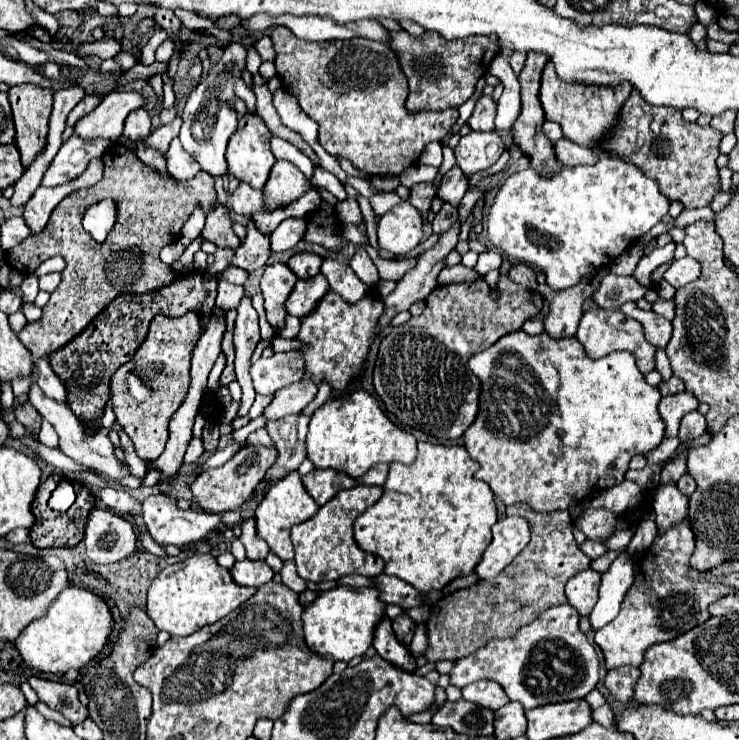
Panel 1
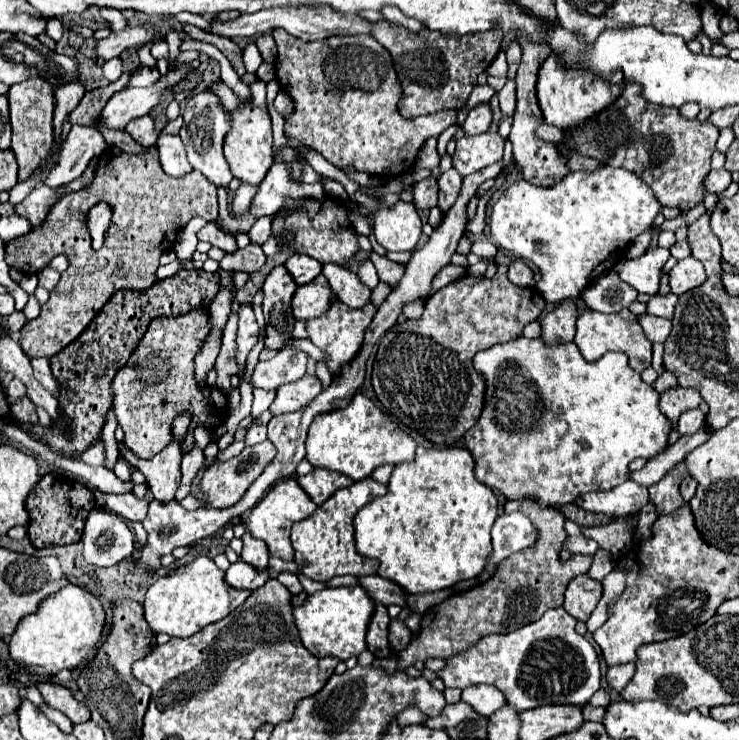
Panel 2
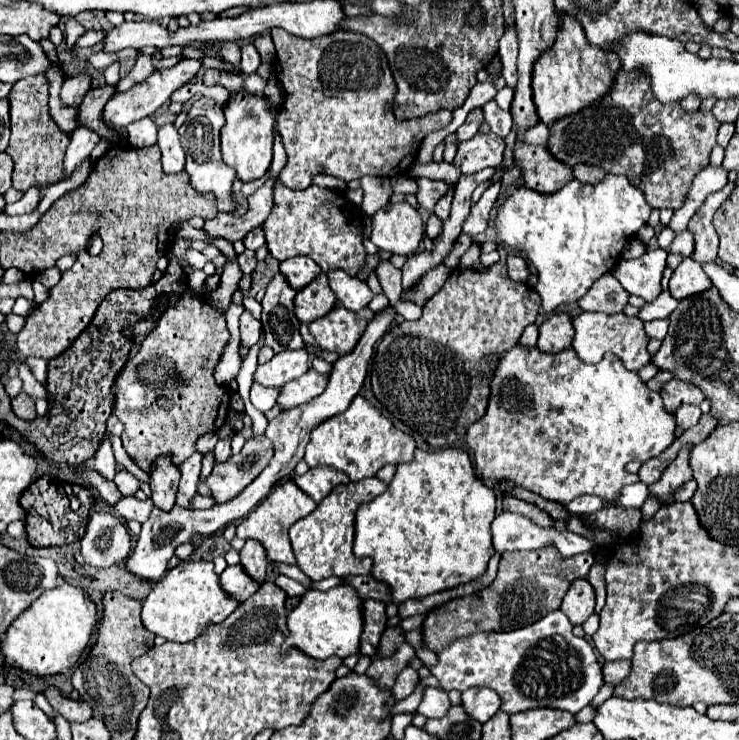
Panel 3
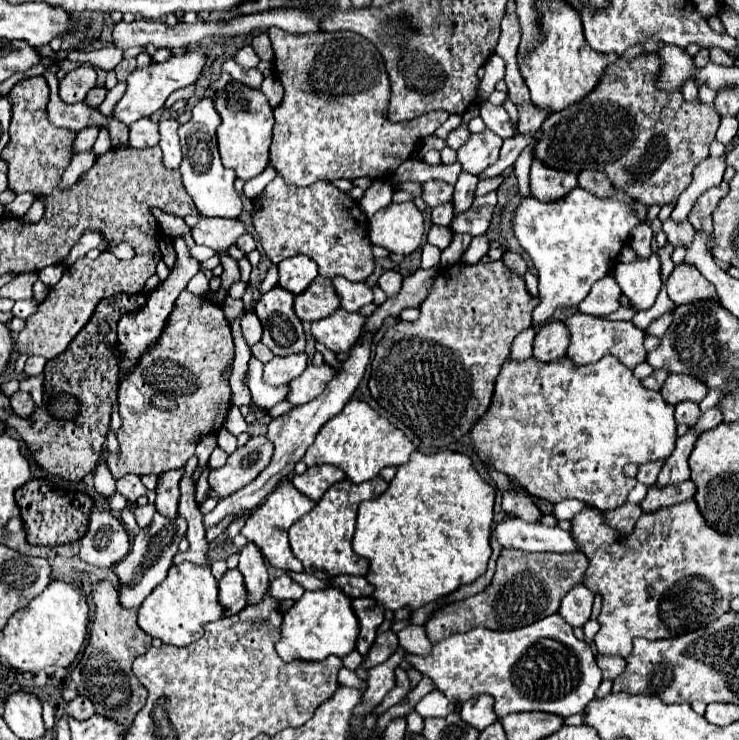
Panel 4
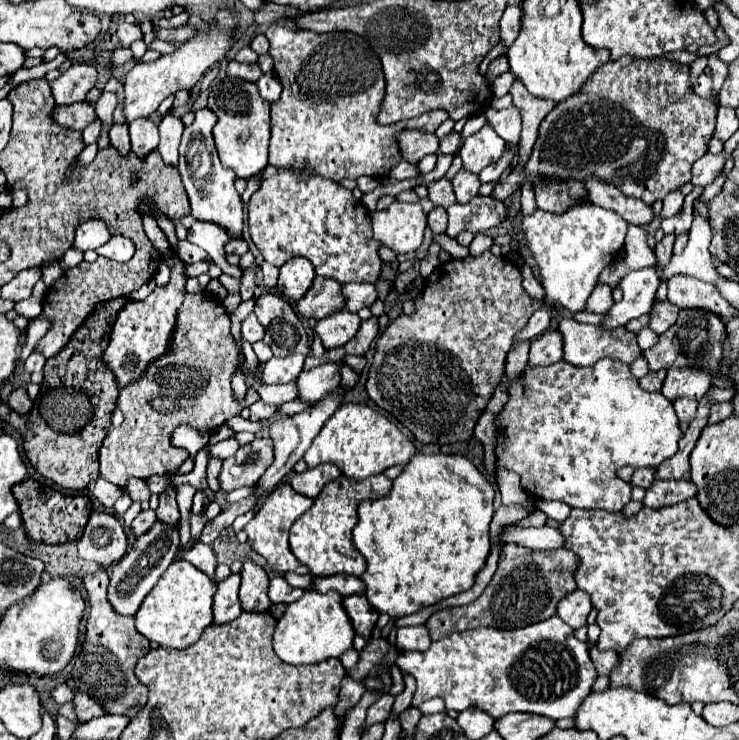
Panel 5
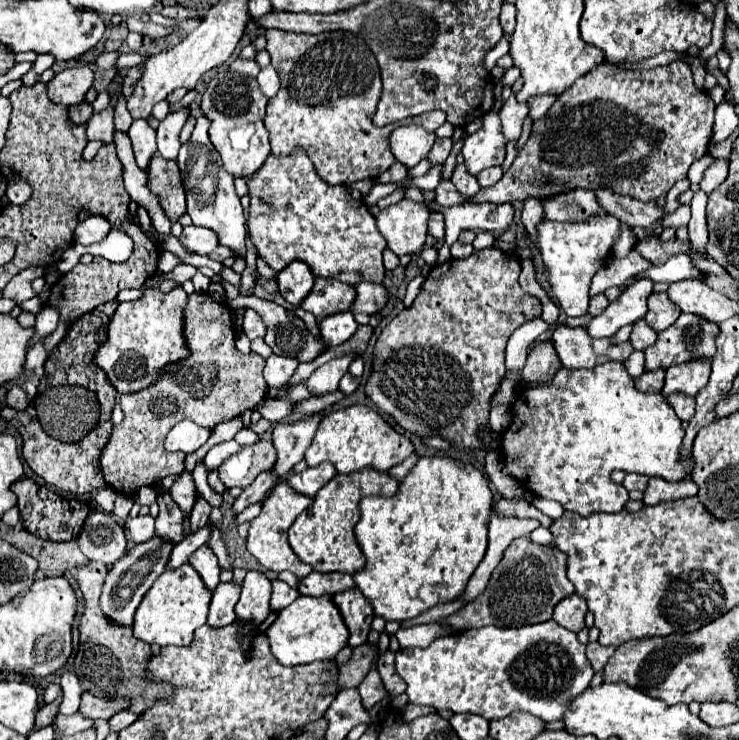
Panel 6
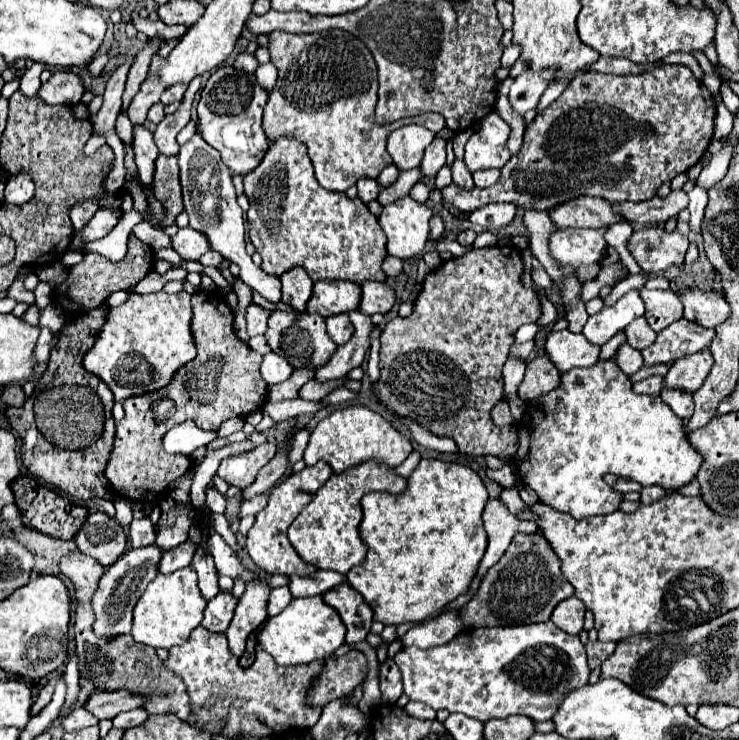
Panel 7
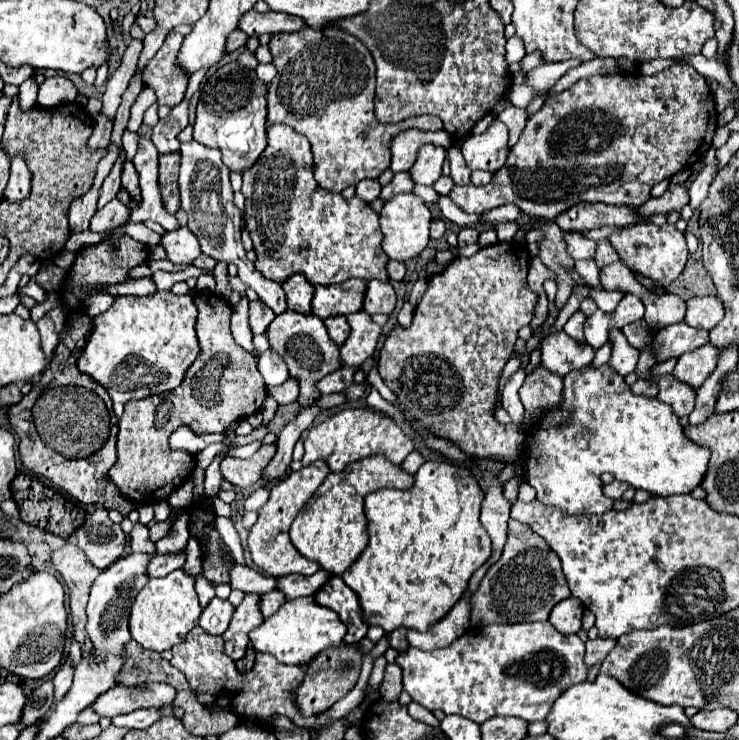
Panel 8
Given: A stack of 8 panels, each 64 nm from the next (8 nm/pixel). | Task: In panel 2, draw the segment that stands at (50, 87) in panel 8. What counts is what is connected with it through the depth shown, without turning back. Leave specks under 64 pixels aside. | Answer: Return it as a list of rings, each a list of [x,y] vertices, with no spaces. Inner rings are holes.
[[[70,82],[64,84],[60,88],[56,88],[54,98],[56,98],[56,108],[54,108],[54,140],[60,142],[60,134],[62,134],[62,124],[68,118],[68,110],[72,112],[78,102],[84,96],[84,84],[82,82]]]

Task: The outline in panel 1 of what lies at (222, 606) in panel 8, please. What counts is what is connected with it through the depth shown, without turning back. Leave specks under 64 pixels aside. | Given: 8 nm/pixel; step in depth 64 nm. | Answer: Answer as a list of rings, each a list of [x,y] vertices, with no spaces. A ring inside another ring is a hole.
[[[242,560],[236,562],[232,568],[232,578],[240,586],[262,586],[268,580],[272,580],[274,572],[264,560]]]

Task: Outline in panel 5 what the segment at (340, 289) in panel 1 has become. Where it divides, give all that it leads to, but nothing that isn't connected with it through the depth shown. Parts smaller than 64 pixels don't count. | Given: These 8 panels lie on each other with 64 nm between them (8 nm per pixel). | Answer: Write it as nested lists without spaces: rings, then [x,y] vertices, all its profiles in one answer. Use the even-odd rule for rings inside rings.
[[[340,284],[340,286],[346,298],[346,308],[350,312],[358,312],[364,306],[372,306],[372,302],[378,296],[374,284]]]

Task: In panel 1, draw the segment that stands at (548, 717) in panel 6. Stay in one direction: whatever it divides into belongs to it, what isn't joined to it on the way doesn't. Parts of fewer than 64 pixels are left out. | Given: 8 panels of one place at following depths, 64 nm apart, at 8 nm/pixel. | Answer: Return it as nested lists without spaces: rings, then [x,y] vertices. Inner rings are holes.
[[[570,604],[554,606],[546,610],[536,622],[524,626],[518,636],[492,640],[482,650],[460,658],[450,672],[454,686],[462,688],[474,680],[490,678],[500,682],[510,700],[516,700],[524,710],[532,710],[542,704],[566,702],[584,698],[598,682],[598,656],[586,634],[578,626],[578,610]]]

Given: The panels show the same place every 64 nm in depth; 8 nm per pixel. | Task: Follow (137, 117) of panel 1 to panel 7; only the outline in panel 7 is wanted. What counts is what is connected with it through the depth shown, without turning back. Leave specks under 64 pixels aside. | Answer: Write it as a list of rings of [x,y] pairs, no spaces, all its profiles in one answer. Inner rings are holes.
[[[134,126],[134,142],[132,142],[134,154],[136,154],[136,166],[140,172],[140,178],[144,184],[152,184],[152,174],[154,174],[154,160],[158,156],[158,148],[154,144],[154,136],[148,128]]]

